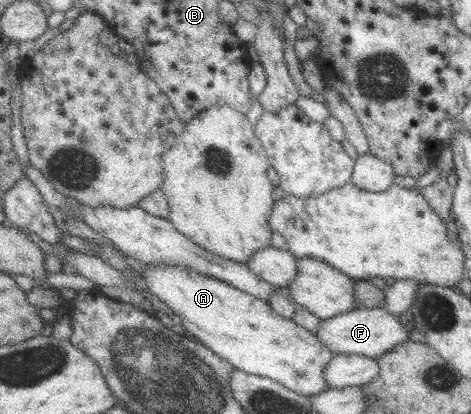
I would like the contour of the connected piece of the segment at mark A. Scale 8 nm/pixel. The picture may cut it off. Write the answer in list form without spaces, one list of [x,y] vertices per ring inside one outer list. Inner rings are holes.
[[[154,264],[142,275],[149,294],[158,297],[181,318],[185,332],[229,360],[234,369],[270,378],[304,396],[330,388],[326,368],[336,354],[310,329],[277,314],[266,300],[192,268]]]

